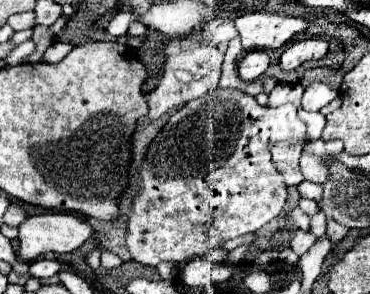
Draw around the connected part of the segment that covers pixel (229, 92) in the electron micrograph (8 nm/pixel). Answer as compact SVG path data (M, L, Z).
M215 89L213 93L207 93L201 99L189 101L187 105L183 105L175 115L169 117L167 125L161 129L161 133L155 137L155 141L149 147L149 153L145 155L143 163L141 163L141 191L137 195L137 199L133 201L133 211L129 215L129 223L127 223L127 249L131 251L131 257L139 263L157 267L161 261L173 261L173 263L185 263L193 257L203 257L209 249L217 247L221 241L245 235L245 233L255 233L257 229L261 229L265 223L269 223L271 219L279 217L279 213L283 211L283 205L287 201L287 185L283 181L283 175L275 171L273 163L271 163L271 147L275 143L281 141L305 141L305 123L297 117L297 107L295 105L281 105L277 109L271 107L263 107L255 101L255 97L239 91L239 89Z

